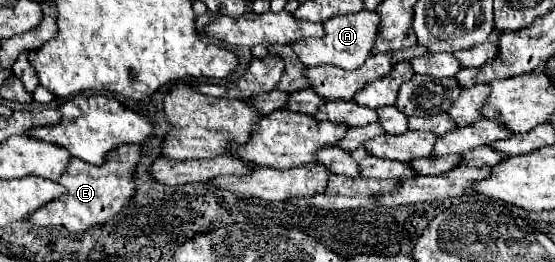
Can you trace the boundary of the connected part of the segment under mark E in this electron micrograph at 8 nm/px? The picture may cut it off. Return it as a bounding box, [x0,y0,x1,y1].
[27,144,139,232]

